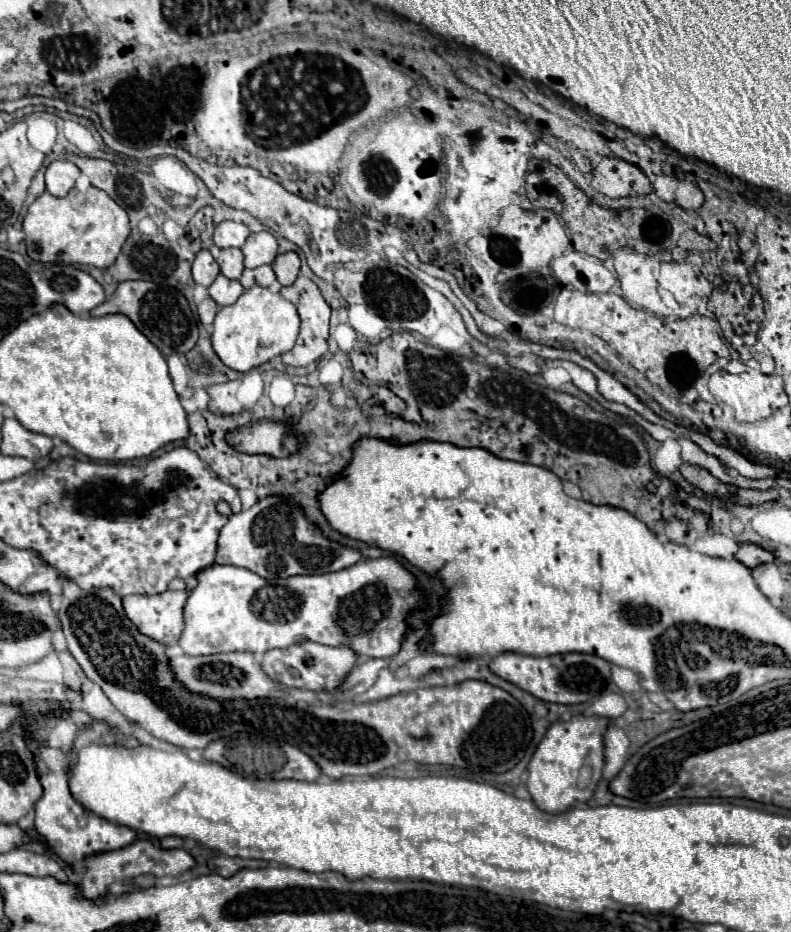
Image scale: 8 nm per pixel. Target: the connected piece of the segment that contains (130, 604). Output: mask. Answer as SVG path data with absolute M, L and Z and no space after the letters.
M193 575L185 580L185 591L166 590L157 595L125 595L123 597L123 609L129 621L147 637L151 637L157 643L163 645L175 645L179 641L179 635L183 631L183 603L185 597L189 597L191 589L196 587L197 579Z

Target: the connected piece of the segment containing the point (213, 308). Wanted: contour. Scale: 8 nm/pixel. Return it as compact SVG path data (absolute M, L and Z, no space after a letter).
M207 297L205 301L201 301L199 307L197 307L200 323L205 325L205 327L211 325L213 319L215 319L215 315L217 315L217 311L219 311L219 307L217 307L217 303L211 297Z

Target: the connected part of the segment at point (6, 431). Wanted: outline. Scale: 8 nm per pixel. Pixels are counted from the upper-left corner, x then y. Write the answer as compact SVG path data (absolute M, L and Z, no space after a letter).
M5 419L1 443L3 455L17 455L35 461L45 457L51 451L51 447L53 447L51 437L27 431L17 419Z

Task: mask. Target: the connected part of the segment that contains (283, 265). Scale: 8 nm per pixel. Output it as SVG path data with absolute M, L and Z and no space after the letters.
M289 251L289 253L281 253L277 255L277 259L273 261L273 271L275 271L275 277L281 285L289 287L295 283L297 275L299 275L299 255Z

